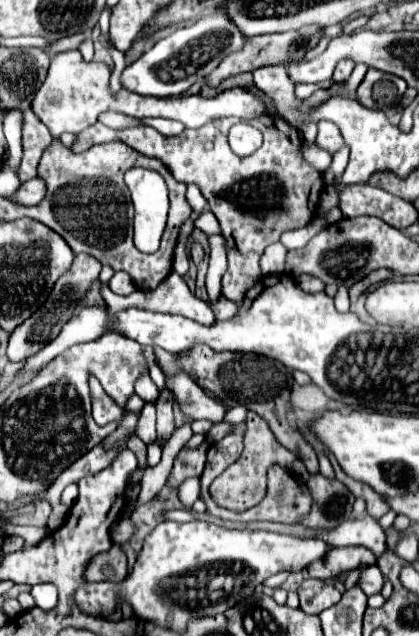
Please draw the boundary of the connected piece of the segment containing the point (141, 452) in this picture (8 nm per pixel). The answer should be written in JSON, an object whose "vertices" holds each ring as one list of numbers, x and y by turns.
{"vertices":[[134,435,128,440,127,447,135,453,138,459,138,467,145,470,147,467,147,445]]}

